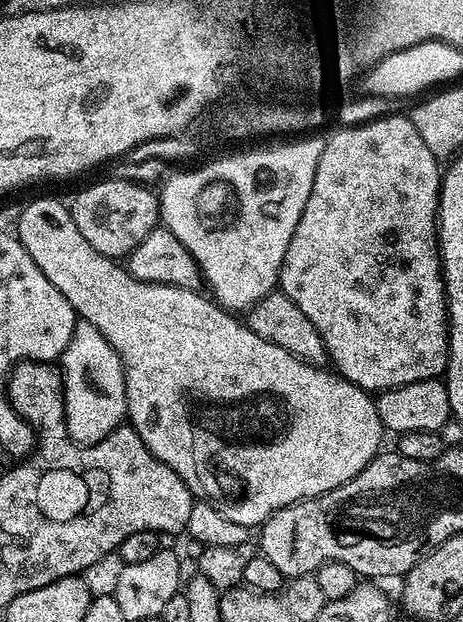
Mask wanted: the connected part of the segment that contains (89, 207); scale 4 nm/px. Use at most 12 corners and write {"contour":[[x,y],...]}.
{"contour":[[99,180],[69,207],[81,238],[130,256],[161,224],[156,193]]}

